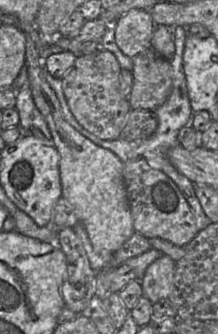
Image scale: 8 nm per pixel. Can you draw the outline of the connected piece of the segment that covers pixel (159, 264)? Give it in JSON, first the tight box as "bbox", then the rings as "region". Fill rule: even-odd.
{"bbox":[140,255,176,304],"region":[[[162,255],[151,263],[140,279],[142,296],[153,304],[168,299],[173,290],[176,262],[168,255]]]}

